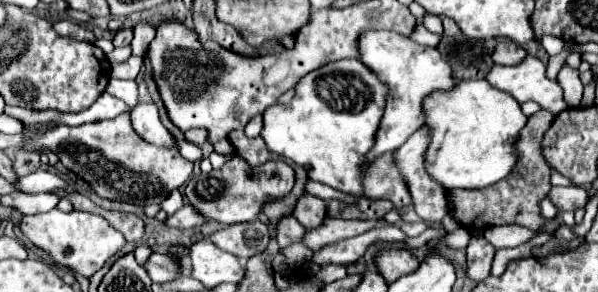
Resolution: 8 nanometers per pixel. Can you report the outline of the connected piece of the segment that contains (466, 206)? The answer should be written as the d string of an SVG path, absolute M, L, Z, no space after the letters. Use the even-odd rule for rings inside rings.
M540 109L538 113L534 113L528 119L528 125L522 129L520 139L516 143L516 151L520 153L520 161L514 167L514 173L508 175L506 179L488 185L484 189L452 189L448 191L448 205L450 205L450 213L452 217L456 217L456 221L462 225L468 225L472 229L484 229L486 225L506 225L506 223L516 223L524 225L532 231L542 231L546 225L546 219L540 215L540 201L542 197L548 195L550 185L550 167L546 163L546 159L542 157L540 151L540 143L542 137L546 133L546 129L550 127L554 115L548 109Z

